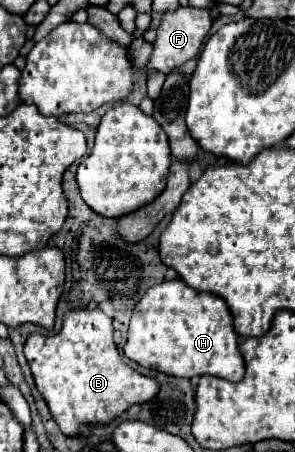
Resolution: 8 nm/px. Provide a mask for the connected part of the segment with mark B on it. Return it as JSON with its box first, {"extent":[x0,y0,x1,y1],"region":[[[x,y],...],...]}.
{"extent":[24,308,158,436],"region":[[[100,308],[68,310],[62,330],[54,336],[32,334],[24,344],[34,382],[56,424],[66,436],[76,436],[80,424],[106,424],[128,406],[148,402],[158,392],[154,378],[142,376],[120,358],[112,340],[112,318]]]}

